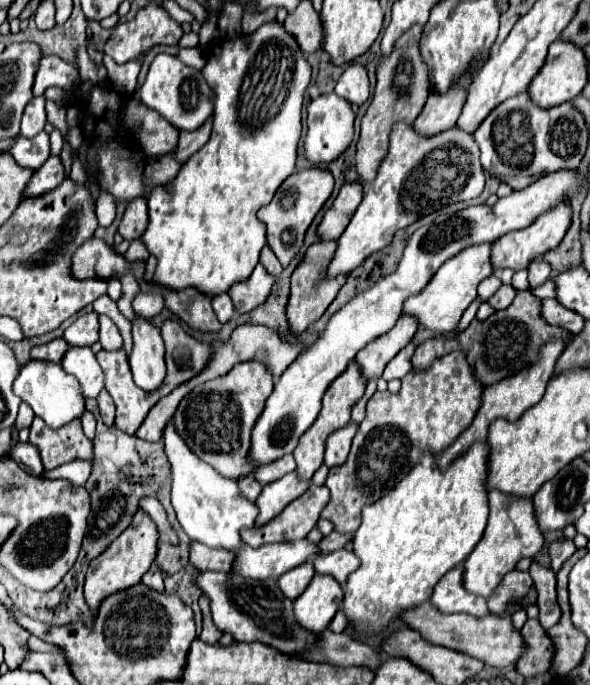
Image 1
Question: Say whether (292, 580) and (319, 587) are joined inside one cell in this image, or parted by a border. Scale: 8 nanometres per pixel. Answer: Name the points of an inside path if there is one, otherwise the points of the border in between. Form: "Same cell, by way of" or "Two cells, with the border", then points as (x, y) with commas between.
Two cells, with the border (294, 600), (301, 593), (305, 592), (305, 589), (316, 573)

